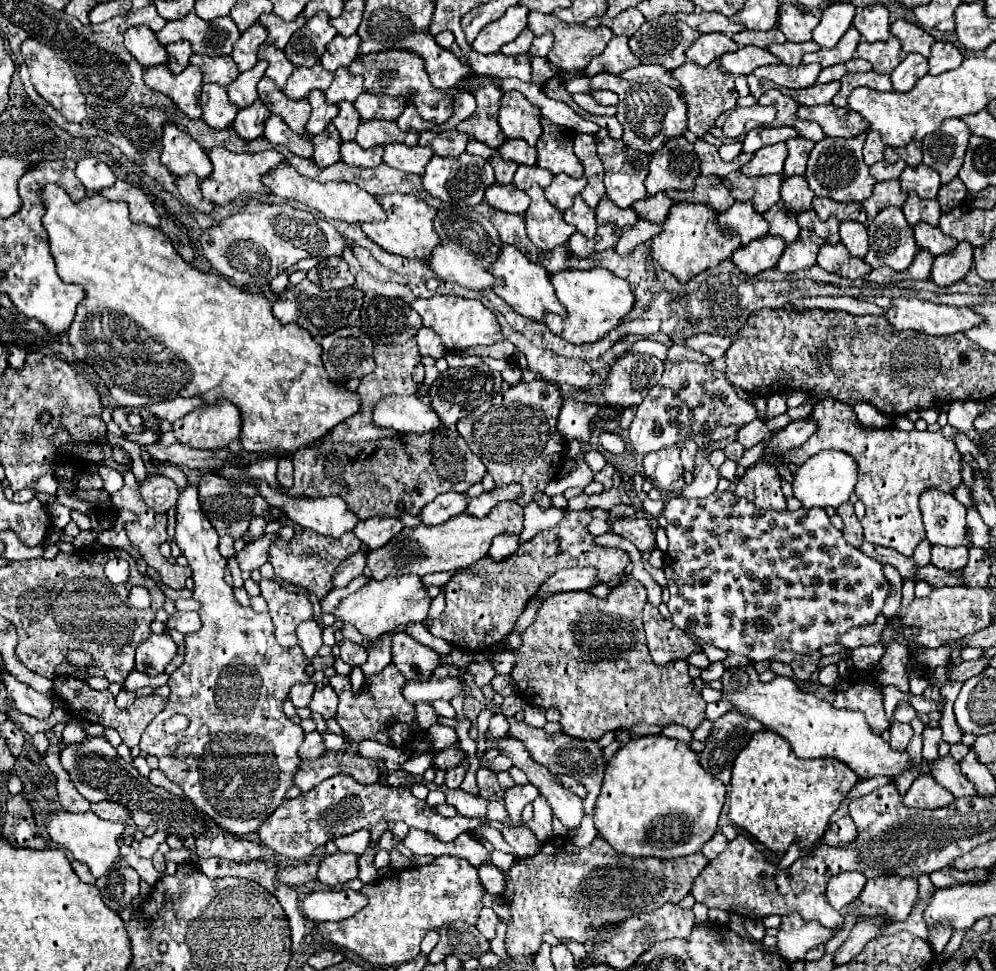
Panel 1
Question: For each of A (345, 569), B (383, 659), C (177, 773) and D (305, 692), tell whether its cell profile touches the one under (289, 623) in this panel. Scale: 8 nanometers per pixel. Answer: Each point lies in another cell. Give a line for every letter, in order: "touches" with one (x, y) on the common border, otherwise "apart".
A: apart
B: apart
C: touches (275, 635)
D: apart

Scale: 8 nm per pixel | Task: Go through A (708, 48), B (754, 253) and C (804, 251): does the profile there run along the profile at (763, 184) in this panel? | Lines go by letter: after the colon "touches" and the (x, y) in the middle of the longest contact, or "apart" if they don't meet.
A: apart
B: apart
C: apart

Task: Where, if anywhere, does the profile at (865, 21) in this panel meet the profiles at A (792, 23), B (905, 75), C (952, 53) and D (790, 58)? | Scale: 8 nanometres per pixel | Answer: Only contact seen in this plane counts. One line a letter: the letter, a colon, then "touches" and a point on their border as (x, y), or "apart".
A: apart
B: apart
C: apart
D: apart

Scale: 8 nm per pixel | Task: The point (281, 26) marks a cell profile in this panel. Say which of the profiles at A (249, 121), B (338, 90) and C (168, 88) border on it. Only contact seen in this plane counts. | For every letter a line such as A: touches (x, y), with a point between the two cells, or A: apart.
A: apart
B: apart
C: apart

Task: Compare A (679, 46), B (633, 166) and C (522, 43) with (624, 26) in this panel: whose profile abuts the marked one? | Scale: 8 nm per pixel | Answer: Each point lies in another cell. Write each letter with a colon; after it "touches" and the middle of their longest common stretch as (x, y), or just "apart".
A: touches (637, 29)
B: apart
C: apart

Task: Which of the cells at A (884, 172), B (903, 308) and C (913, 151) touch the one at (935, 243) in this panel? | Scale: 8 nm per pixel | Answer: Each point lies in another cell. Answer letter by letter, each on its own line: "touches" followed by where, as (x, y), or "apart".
A: apart
B: apart
C: apart

